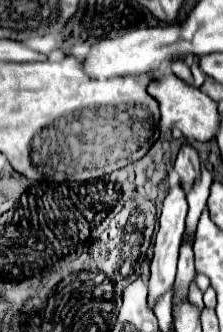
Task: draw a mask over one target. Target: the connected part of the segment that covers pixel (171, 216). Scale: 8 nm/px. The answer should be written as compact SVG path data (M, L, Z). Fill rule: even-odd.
M174 184L164 200L162 216L158 220L160 228L154 242L154 256L150 264L150 306L154 308L156 300L170 288L176 276L178 248L184 232L186 218L186 192Z

